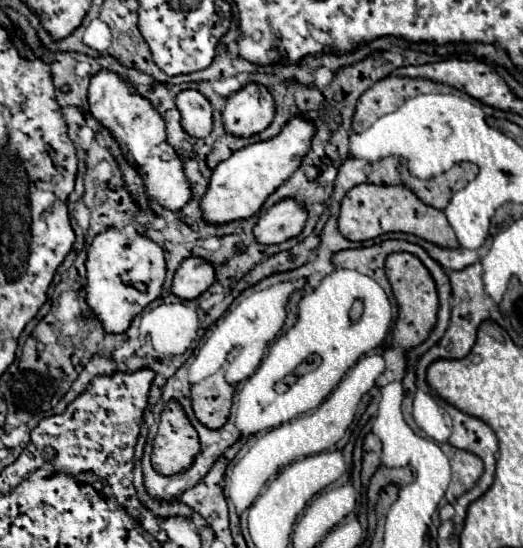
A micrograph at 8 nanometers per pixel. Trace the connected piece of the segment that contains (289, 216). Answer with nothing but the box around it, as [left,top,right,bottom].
[255,198,307,244]

